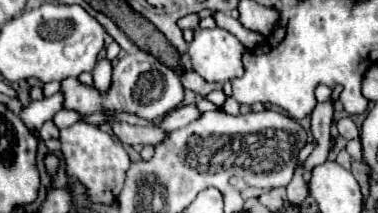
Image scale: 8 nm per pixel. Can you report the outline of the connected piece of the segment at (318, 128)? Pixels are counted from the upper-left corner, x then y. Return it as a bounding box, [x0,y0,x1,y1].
[304,87,342,185]

